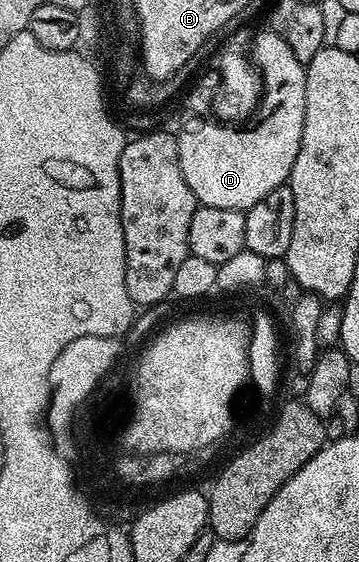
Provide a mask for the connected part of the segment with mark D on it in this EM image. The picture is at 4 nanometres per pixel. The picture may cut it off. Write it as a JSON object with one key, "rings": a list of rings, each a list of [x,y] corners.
{"rings":[[[259,33],[253,38],[253,44],[263,57],[263,69],[267,69],[267,101],[254,127],[247,129],[247,133],[235,133],[235,129],[187,121],[189,129],[177,129],[181,171],[199,205],[246,211],[253,203],[265,199],[269,191],[288,184],[293,159],[297,159],[301,131],[305,127],[307,70],[304,62],[293,55],[289,43],[276,33]]]}

